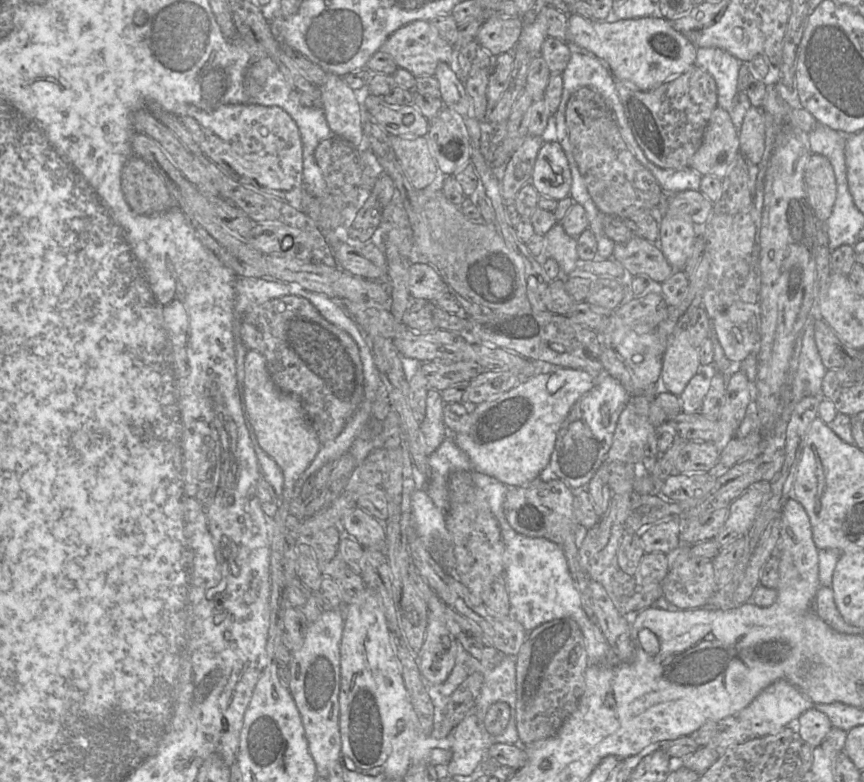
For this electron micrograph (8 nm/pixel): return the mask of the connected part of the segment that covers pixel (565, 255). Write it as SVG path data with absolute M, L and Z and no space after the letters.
M556 223L544 236L545 246L536 260L543 265L545 260L552 258L558 263L563 277L574 274L580 268L576 238L570 237L561 223Z

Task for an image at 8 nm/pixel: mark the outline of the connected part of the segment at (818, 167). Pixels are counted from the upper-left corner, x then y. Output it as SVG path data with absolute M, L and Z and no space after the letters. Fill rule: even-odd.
M812 153L805 166L804 183L815 217L825 222L832 213L837 192L836 178L830 161Z

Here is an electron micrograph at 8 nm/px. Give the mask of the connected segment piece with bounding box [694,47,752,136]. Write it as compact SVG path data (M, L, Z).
M698 48L695 65L709 73L717 86L718 106L731 117L739 136L747 110L752 106L745 92L738 92L738 75L741 61L719 48Z

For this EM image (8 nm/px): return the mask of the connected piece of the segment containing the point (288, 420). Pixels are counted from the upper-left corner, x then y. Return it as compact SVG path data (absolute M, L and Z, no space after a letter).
M248 350L245 357L245 376L241 388L241 402L245 422L261 448L279 465L284 475L284 491L280 501L291 500L294 484L316 457L321 442L309 422L301 401L281 392L274 384L265 357L256 350Z

